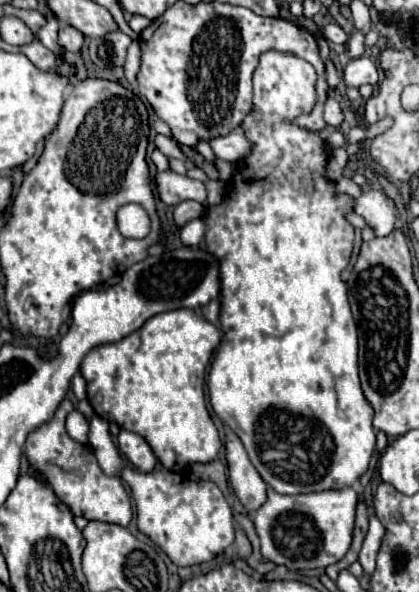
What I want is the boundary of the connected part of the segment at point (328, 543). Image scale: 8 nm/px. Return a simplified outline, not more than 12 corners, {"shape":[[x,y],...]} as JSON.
{"shape":[[353,487],[267,489],[255,511],[261,553],[325,569],[351,547]]}

